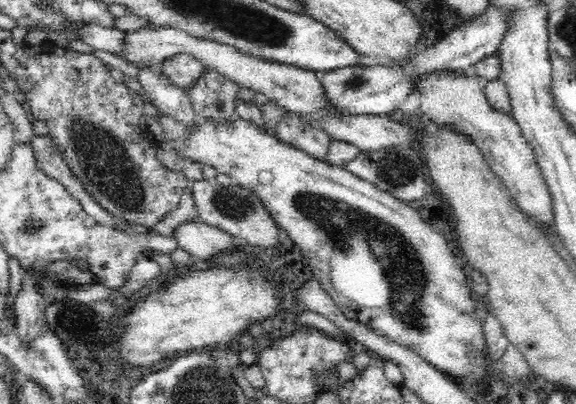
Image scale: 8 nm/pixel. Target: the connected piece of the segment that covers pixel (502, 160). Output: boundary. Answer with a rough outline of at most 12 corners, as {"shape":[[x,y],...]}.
{"shape":[[448,70],[413,85],[432,123],[477,144],[522,213],[552,225],[535,153],[479,76]]}

